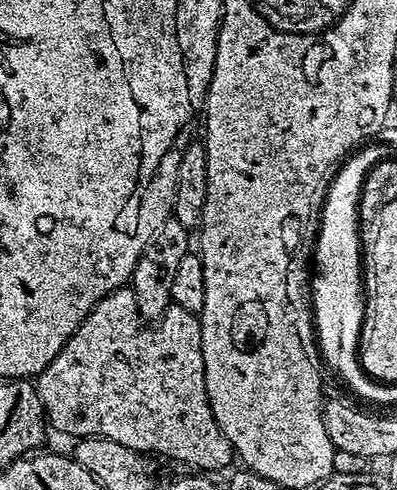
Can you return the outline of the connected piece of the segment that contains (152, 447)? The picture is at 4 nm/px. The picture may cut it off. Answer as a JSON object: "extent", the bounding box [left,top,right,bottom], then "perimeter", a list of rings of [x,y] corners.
{"extent":[37,287,236,471],"perimeter":[[[130,287],[116,289],[108,297],[103,297],[95,305],[95,309],[87,317],[87,320],[80,325],[79,329],[63,345],[63,349],[55,356],[53,363],[40,373],[37,378],[37,388],[39,398],[43,404],[43,412],[52,430],[60,429],[63,433],[72,433],[72,438],[82,439],[85,437],[104,437],[113,443],[121,443],[130,449],[136,449],[144,455],[154,455],[159,457],[172,457],[175,461],[180,461],[183,465],[192,465],[195,471],[211,471],[207,469],[223,469],[232,460],[236,460],[235,448],[229,443],[225,431],[221,431],[219,421],[211,410],[211,400],[207,394],[207,379],[205,377],[205,355],[203,354],[203,322],[194,313],[190,313],[177,304],[172,304],[171,308],[159,318],[154,327],[143,327],[139,329],[141,318],[135,291]]]}

